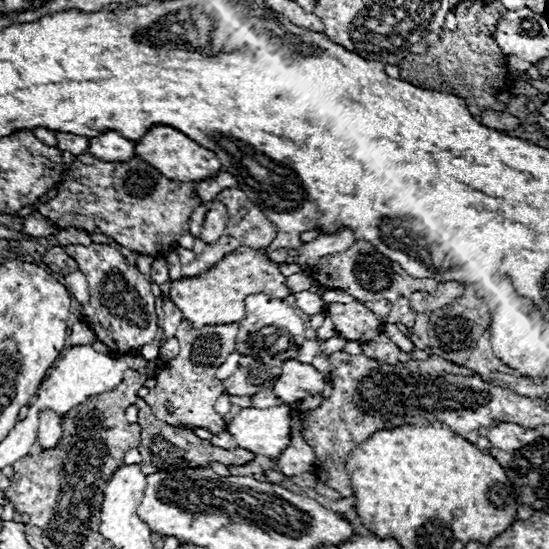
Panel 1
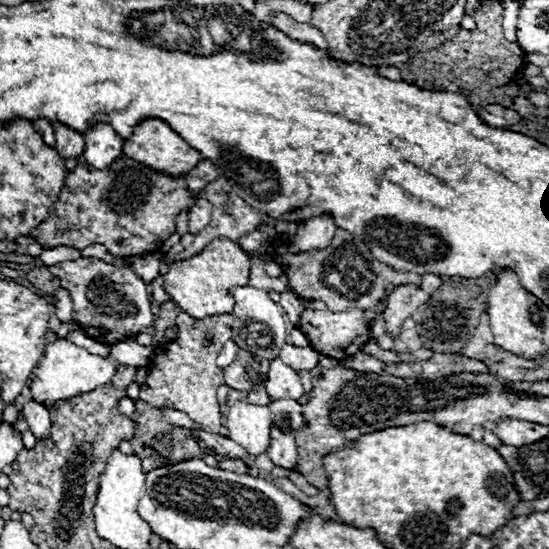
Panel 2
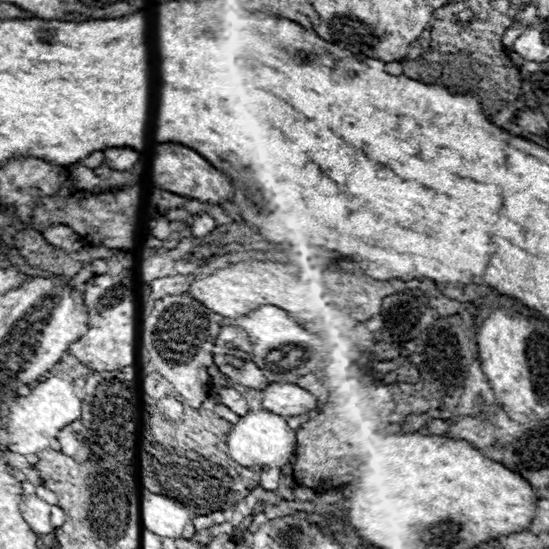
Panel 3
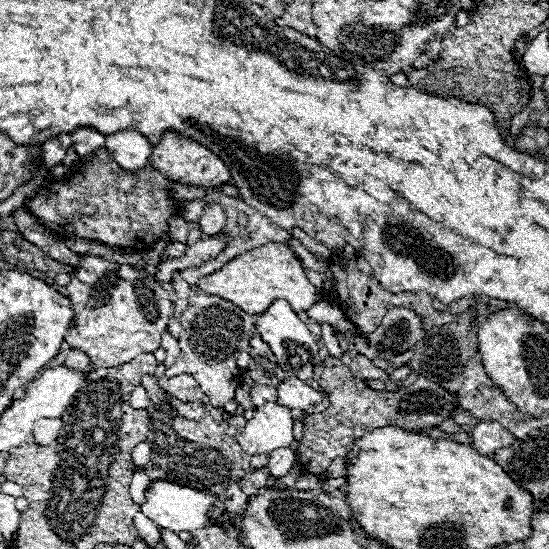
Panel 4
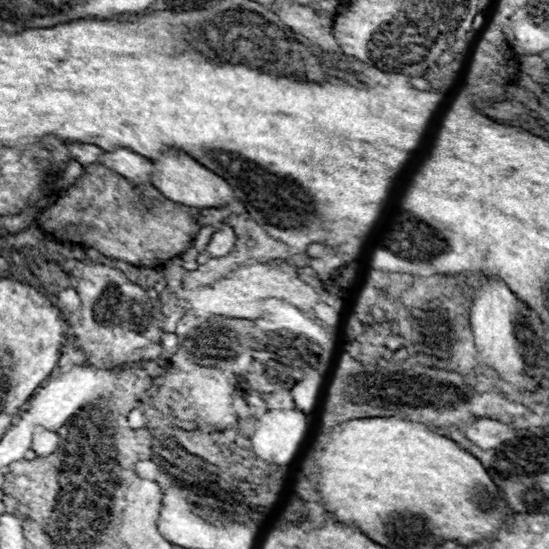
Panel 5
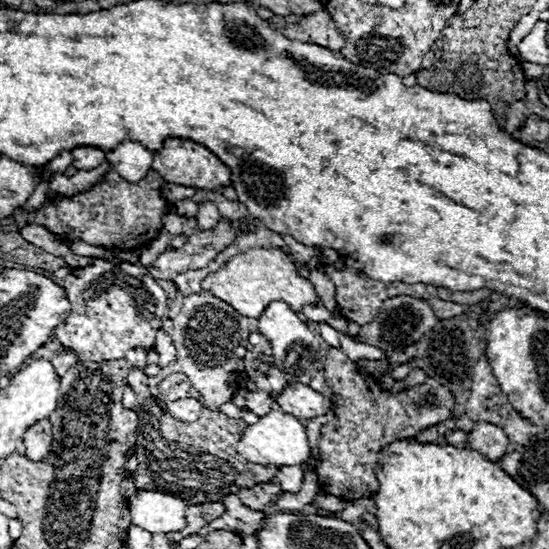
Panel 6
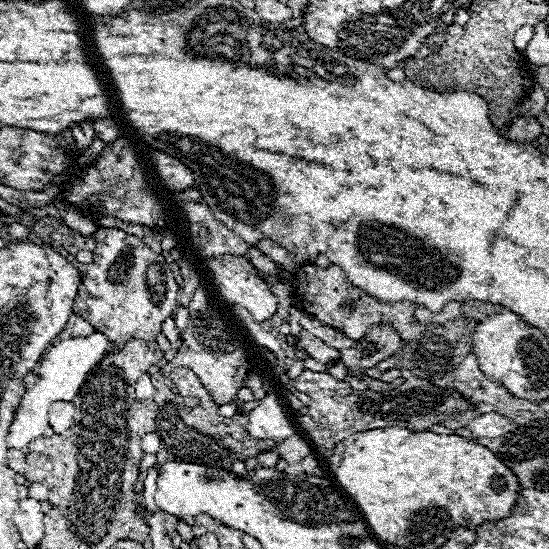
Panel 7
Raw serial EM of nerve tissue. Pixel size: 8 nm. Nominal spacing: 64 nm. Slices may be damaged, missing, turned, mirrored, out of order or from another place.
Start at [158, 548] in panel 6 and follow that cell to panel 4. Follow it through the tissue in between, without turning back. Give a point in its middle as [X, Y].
[172, 540]

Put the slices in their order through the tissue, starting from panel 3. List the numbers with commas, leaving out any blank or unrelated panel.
3, 6, 4, 7, 5, 1, 2

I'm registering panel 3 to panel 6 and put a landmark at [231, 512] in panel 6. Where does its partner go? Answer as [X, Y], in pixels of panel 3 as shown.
[228, 520]

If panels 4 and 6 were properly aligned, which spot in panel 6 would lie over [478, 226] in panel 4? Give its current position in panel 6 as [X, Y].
[481, 218]

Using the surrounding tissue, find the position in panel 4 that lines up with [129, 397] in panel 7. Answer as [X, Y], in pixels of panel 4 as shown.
[121, 410]

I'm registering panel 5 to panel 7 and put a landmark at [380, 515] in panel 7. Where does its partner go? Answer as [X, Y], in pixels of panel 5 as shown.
[366, 512]

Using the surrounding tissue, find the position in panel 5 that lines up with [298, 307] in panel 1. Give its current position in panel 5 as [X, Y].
[316, 317]

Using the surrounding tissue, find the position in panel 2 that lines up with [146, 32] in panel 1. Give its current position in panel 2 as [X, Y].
[147, 24]

